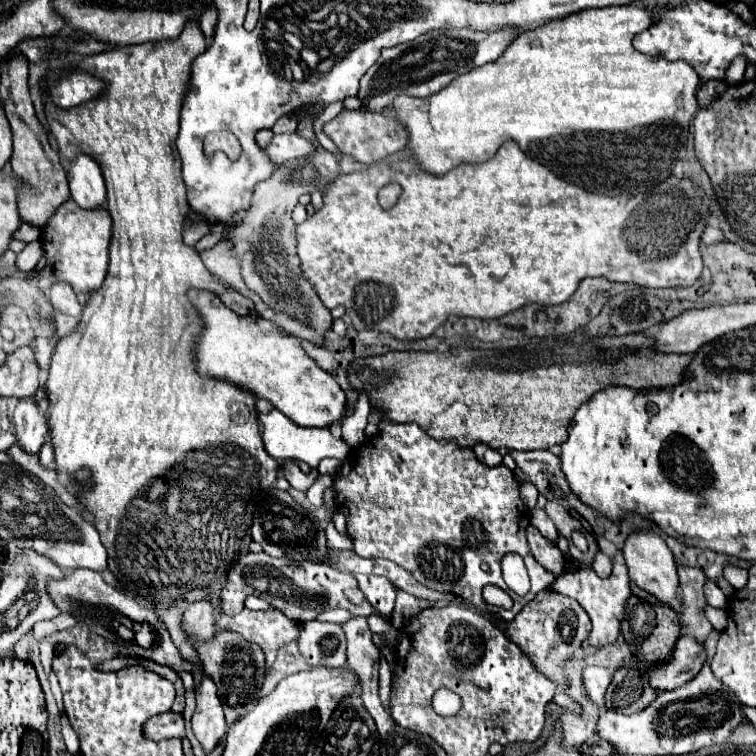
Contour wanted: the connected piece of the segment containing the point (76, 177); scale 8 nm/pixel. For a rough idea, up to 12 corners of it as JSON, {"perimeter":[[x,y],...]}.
{"perimeter":[[78,156],[70,168],[72,200],[80,208],[104,204],[98,164]]}

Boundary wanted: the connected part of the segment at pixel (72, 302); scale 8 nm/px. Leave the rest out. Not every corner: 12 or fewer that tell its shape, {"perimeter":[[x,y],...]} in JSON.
{"perimeter":[[54,284],[50,302],[58,312],[82,318],[82,306],[68,284]]}

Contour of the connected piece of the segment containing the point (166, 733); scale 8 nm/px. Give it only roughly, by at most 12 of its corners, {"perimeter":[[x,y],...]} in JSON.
{"perimeter":[[166,712],[144,724],[148,740],[182,738],[182,714]]}

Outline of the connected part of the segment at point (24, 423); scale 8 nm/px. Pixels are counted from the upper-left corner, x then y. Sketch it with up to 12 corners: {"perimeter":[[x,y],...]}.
{"perimeter":[[32,398],[14,410],[16,444],[38,454],[46,442],[44,412]]}

